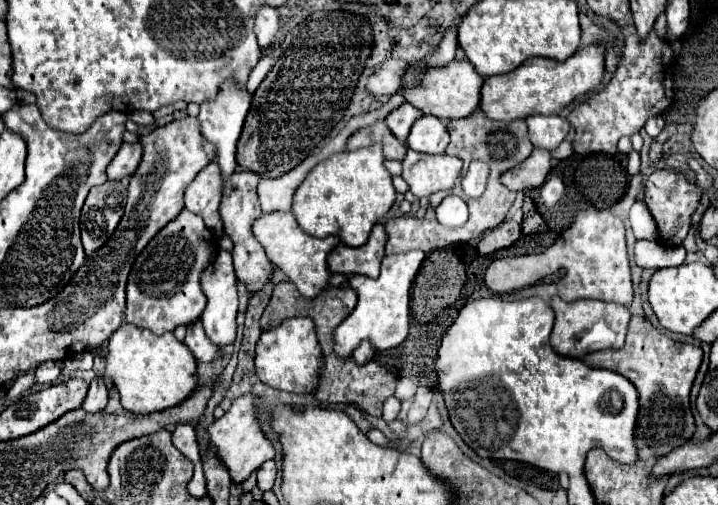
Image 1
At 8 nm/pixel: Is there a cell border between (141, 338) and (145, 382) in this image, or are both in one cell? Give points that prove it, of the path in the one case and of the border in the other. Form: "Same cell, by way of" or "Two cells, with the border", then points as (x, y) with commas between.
Same cell, by way of (144, 373)

